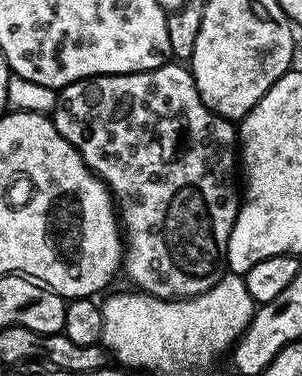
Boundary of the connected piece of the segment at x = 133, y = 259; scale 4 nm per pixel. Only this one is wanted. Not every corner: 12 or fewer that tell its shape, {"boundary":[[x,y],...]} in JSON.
{"boundary":[[189,67],[90,76],[56,130],[114,197],[139,292],[227,271],[236,128]]}

